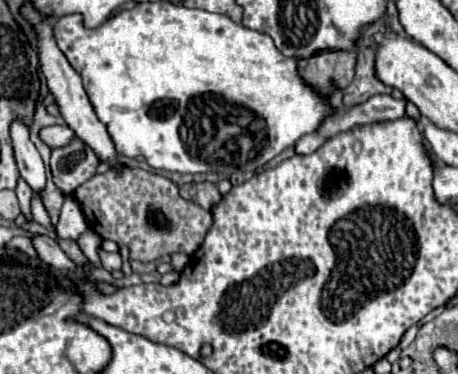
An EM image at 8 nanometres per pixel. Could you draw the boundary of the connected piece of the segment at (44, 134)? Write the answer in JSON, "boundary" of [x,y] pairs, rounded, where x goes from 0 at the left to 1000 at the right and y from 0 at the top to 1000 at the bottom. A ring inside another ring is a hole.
{"boundary":[[[96,337],[83,353],[87,374],[100,380],[109,396],[131,396],[140,385],[153,380],[153,369],[162,364],[162,353],[148,337]]]}

